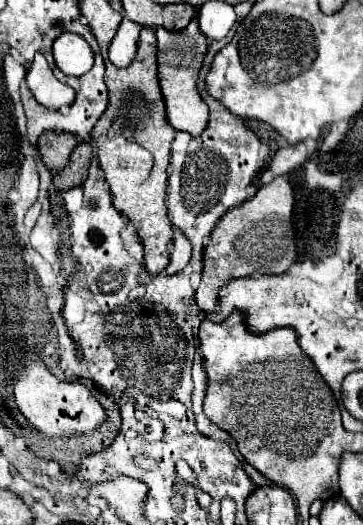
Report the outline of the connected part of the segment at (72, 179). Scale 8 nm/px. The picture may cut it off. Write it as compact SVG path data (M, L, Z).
M79 143L69 159L69 165L61 171L53 175L53 185L59 191L67 191L71 187L83 185L87 179L87 169L89 169L89 161L91 161L91 145L89 143Z

